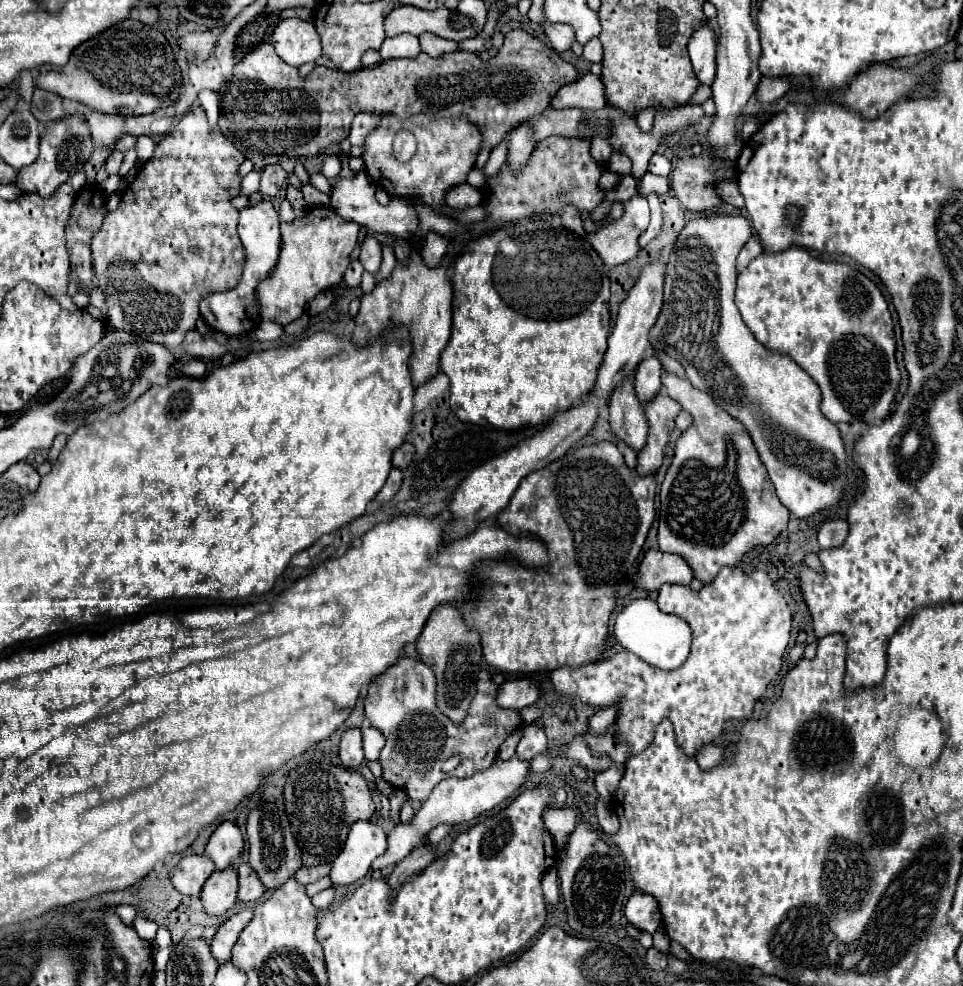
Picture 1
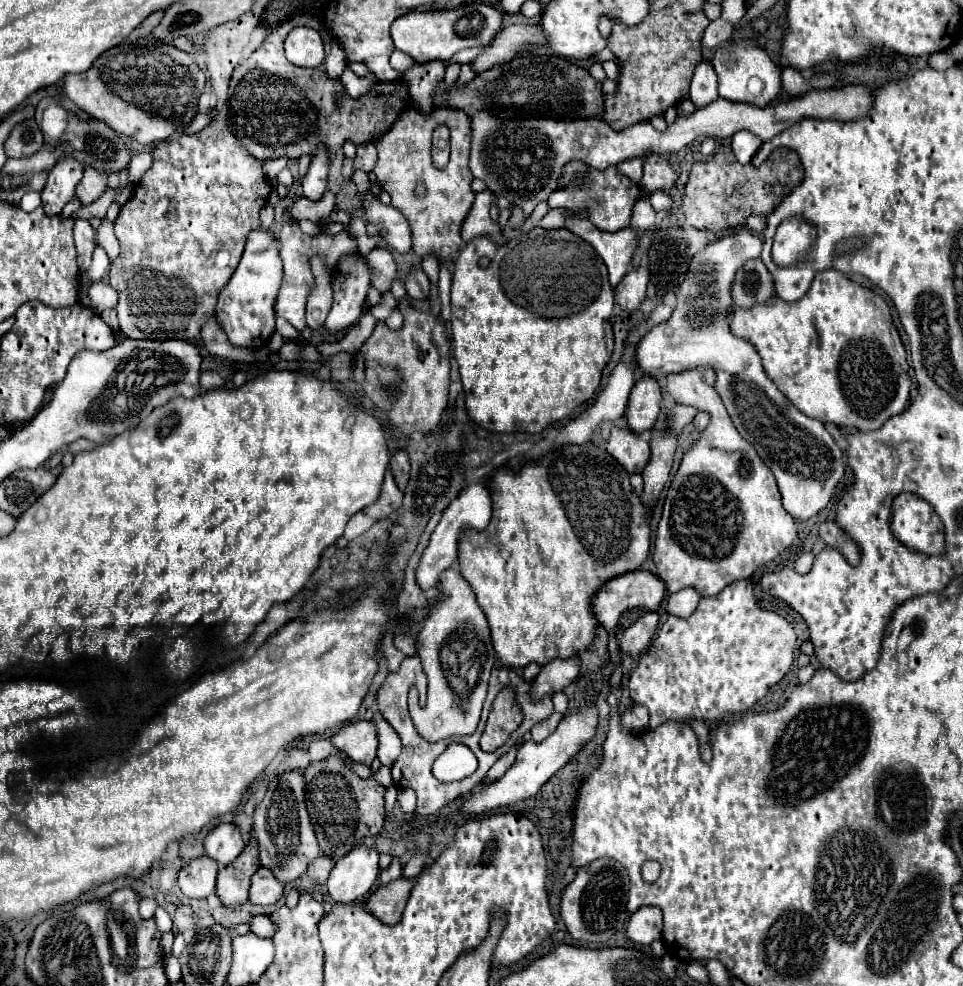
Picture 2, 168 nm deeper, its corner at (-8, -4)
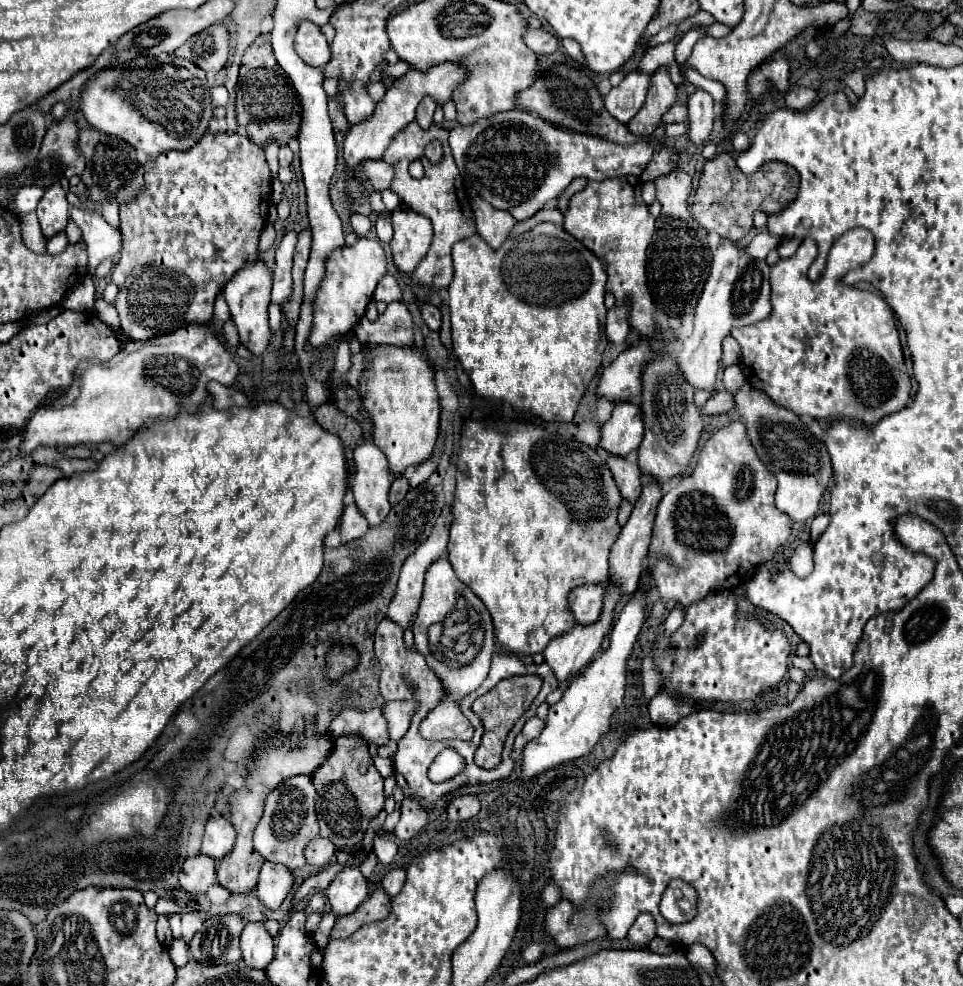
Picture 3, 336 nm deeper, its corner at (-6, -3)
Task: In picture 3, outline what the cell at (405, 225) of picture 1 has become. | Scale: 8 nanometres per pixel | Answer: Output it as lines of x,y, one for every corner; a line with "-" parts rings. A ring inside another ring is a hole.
404,206
392,210
390,220
394,228
394,240
390,242
390,248
396,268
400,272
412,274
430,248
432,224
426,220
426,216
420,216

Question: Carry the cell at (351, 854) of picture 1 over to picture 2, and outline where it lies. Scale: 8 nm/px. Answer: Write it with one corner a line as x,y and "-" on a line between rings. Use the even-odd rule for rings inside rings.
358,847
338,859
328,881
328,895
336,903
360,901
378,877
378,853
372,847

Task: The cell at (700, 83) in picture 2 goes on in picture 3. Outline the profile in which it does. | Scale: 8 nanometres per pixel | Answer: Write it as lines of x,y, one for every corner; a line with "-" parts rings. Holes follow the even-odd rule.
696,88
688,98
688,138
698,146
704,144
712,132
714,100
702,88

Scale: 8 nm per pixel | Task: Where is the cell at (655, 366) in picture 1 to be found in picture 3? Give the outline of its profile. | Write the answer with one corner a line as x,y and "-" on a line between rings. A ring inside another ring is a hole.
622,402
616,404
612,418
602,426
602,442
600,446
616,456
626,456
636,450
642,442
642,414
640,404

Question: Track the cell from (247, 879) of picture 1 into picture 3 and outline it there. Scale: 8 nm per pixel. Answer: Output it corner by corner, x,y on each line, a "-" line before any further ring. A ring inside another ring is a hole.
264,862
256,884
256,896
266,908
276,910
288,896
292,884
294,884
294,876
288,868
282,868
282,864

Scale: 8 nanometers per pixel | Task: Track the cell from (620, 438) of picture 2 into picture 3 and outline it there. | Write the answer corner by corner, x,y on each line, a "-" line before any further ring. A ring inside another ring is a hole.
608,454
606,458
606,464
610,466
614,478
616,478
616,484
622,492
624,498
628,500
636,500
640,496
640,488
644,484
644,476
642,476
642,470
638,464
630,464
628,458
622,458
622,456
614,456
614,454

